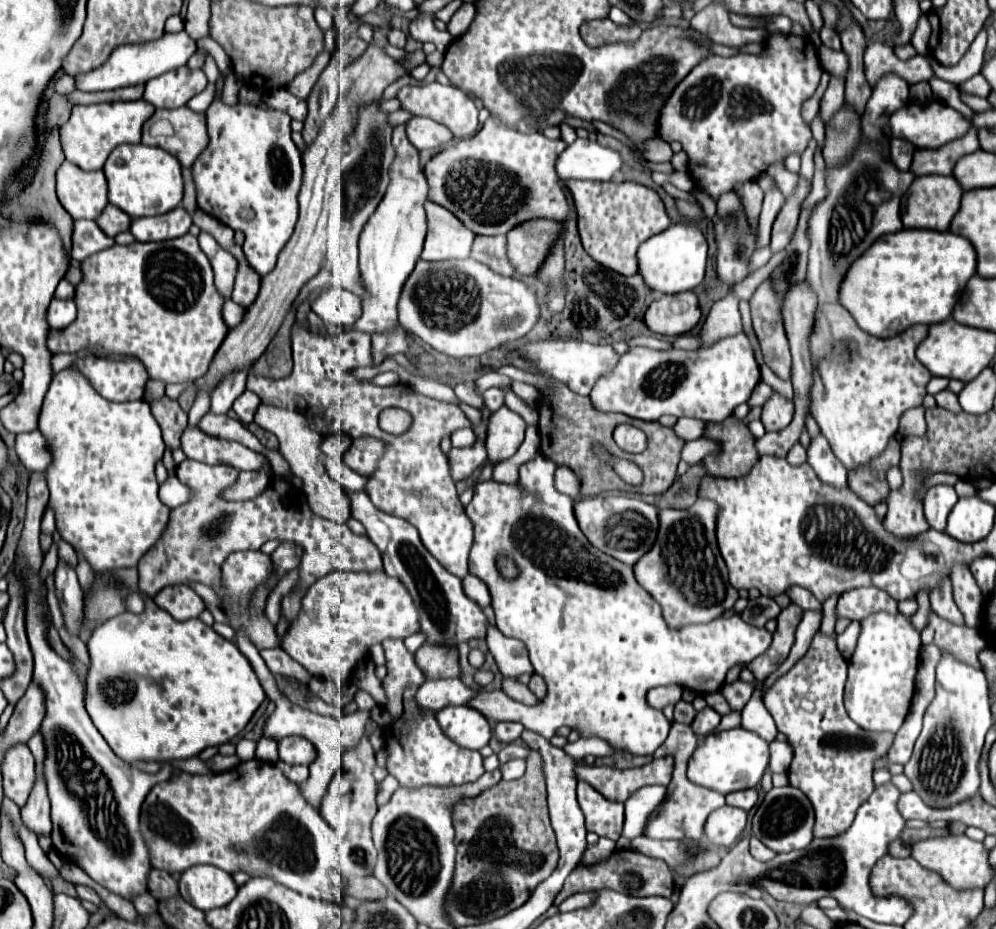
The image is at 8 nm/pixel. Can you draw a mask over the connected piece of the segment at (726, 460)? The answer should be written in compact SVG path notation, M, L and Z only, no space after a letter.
M727 417L723 423L709 423L707 435L723 445L719 455L709 455L703 459L709 475L741 477L747 475L753 463L759 459L753 435L737 417Z

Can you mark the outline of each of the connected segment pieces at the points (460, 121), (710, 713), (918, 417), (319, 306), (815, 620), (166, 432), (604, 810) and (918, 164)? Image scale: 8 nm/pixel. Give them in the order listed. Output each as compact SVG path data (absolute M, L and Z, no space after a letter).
M419 83L419 85L407 85L403 89L399 89L397 99L401 101L401 109L409 111L411 115L419 115L419 117L429 117L433 121L441 121L443 125L447 125L447 129L451 129L451 133L457 139L463 137L471 137L477 131L477 113L479 109L475 107L475 103L457 87L445 87L441 83Z
M705 707L703 711L699 711L691 723L691 729L695 731L697 737L705 737L709 733L713 733L717 729L721 721L721 715L717 711L713 711L711 707Z
M915 407L915 409L909 409L907 413L903 413L901 421L899 421L899 433L901 435L925 435L925 417L923 417L925 409L923 407Z
M331 287L319 295L313 311L325 323L351 327L361 317L361 299L343 287Z
M805 611L805 613L803 613L803 619L801 619L801 623L799 623L799 627L797 627L797 633L795 633L795 643L793 643L793 647L791 647L791 653L789 653L789 657L783 661L783 665L779 665L779 669L765 679L763 689L761 689L761 697L767 693L767 689L769 689L783 673L787 673L787 671L807 653L813 635L819 631L819 625L821 625L821 611Z
M163 397L159 403L151 403L153 417L157 419L161 431L163 431L163 441L165 445L175 451L181 447L181 433L187 427L187 413L179 407L177 401Z
M585 781L577 783L577 801L585 815L587 831L593 831L599 837L607 837L613 841L621 837L625 819L623 803L611 803Z
M971 127L965 137L955 139L947 145L941 145L935 149L915 149L913 163L911 163L909 171L913 175L931 175L931 173L951 175L957 159L967 155L967 153L973 153L977 149L979 149L977 129Z

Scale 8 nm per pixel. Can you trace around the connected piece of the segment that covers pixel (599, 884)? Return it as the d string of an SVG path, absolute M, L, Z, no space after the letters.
M615 851L607 861L595 865L595 867L577 867L565 881L563 889L555 897L555 905L561 905L569 895L581 893L581 891L599 891L599 889L613 889L617 893L633 895L633 897L649 897L649 895L661 895L671 897L675 889L673 873L671 869L659 861L645 857L637 851Z

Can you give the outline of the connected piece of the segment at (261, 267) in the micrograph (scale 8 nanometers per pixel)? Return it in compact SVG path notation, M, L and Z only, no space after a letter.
M213 101L207 109L207 133L209 145L203 155L193 163L193 181L197 189L197 205L207 215L223 221L233 231L243 231L245 243L243 253L249 265L267 275L274 269L281 249L293 235L298 220L298 194L301 185L301 153L291 141L291 117L283 111L263 109L255 105L225 105L223 101Z

